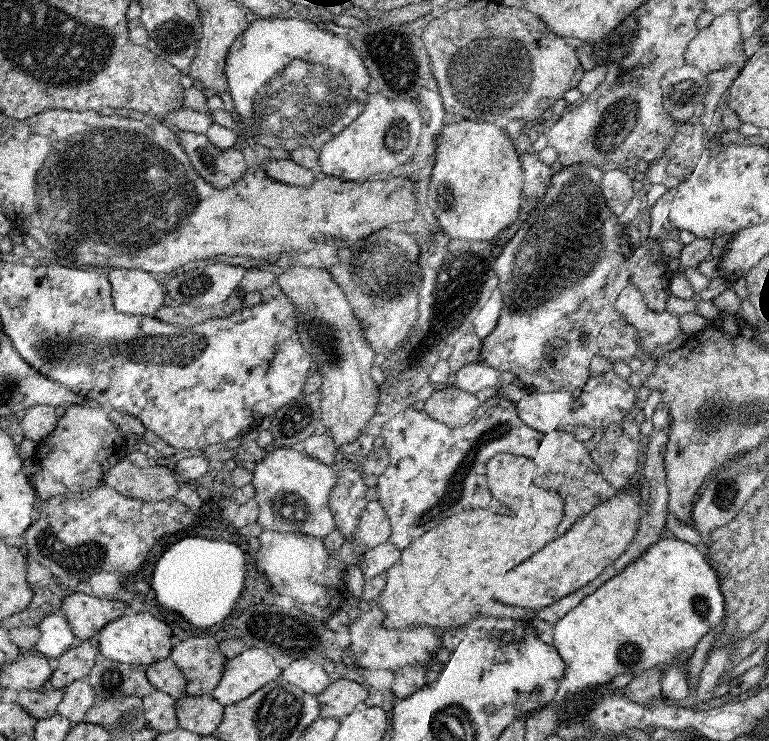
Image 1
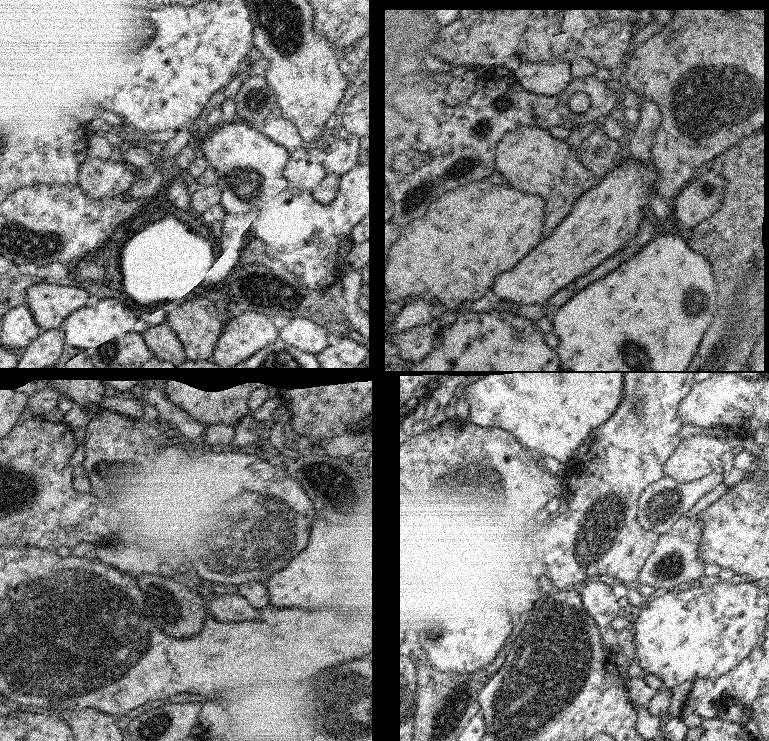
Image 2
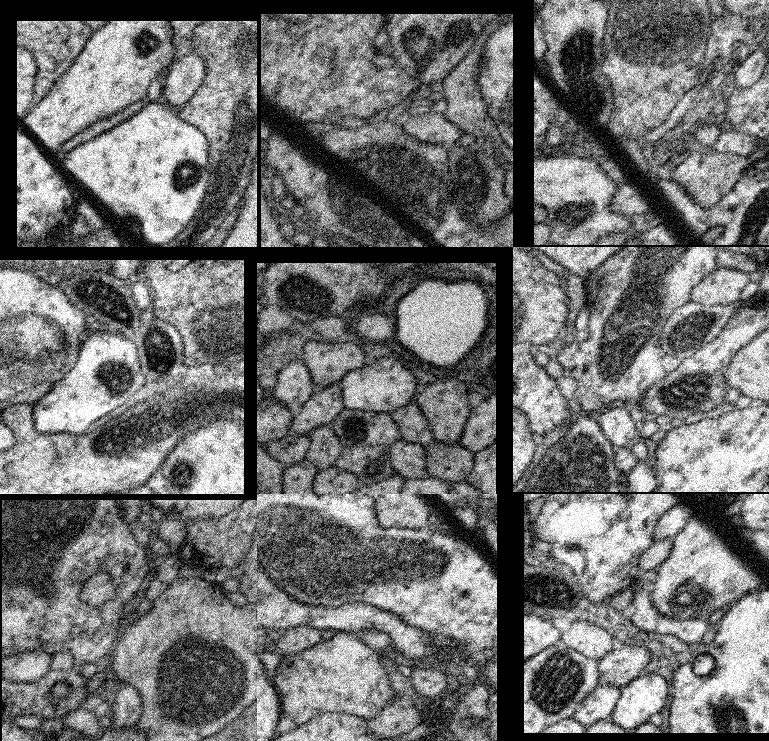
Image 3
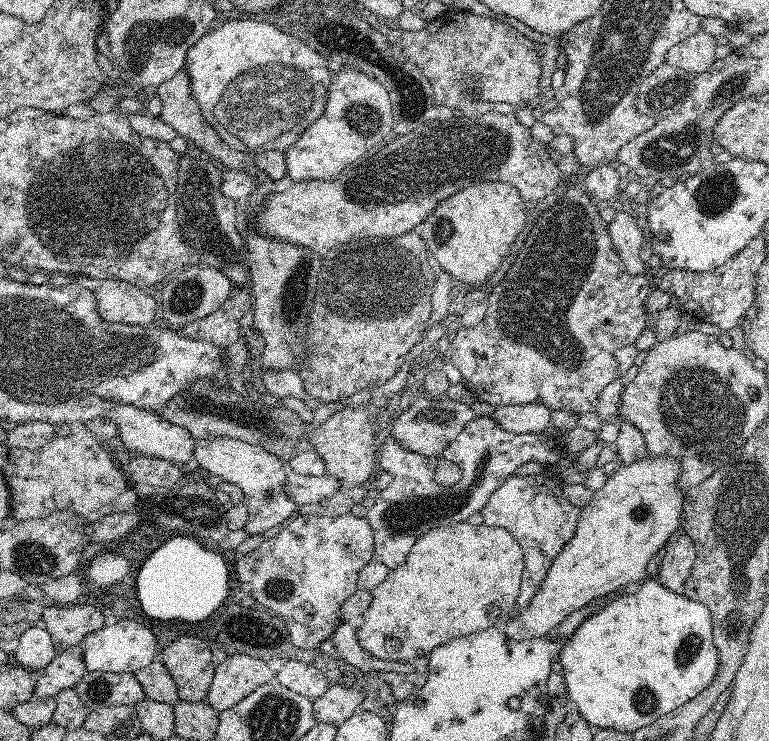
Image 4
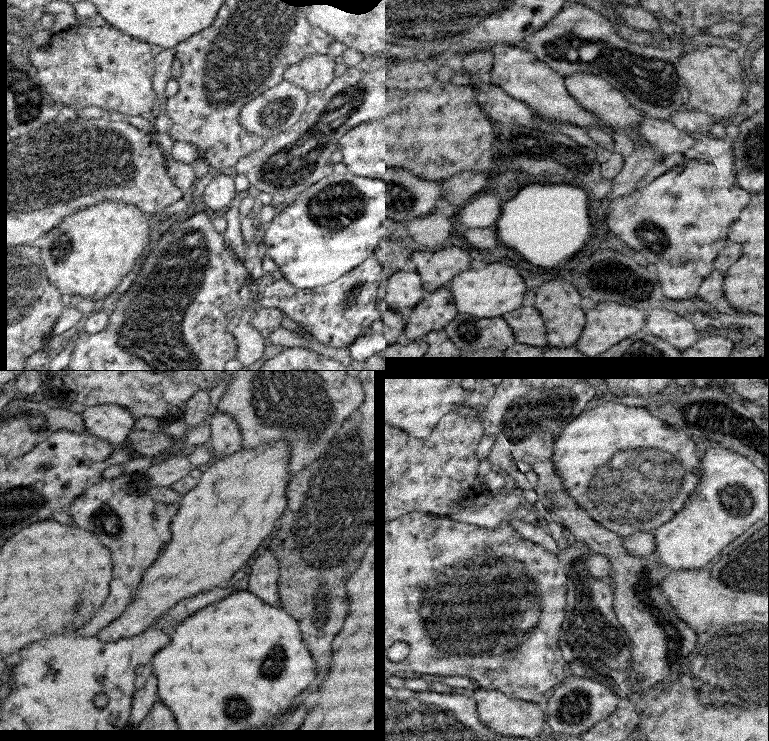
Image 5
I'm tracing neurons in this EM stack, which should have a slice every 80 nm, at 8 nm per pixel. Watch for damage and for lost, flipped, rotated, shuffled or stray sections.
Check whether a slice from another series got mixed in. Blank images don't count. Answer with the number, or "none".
none

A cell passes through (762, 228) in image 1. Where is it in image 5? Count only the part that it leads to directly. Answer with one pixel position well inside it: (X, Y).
(335, 314)

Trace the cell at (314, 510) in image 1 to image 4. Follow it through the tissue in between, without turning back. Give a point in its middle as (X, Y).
(263, 476)

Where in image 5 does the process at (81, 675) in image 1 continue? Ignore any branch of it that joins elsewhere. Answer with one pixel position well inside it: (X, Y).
(438, 311)

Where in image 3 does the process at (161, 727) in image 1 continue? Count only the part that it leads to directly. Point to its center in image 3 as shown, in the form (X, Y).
(410, 459)

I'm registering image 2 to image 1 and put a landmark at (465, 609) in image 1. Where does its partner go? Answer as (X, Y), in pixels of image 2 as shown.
(474, 276)

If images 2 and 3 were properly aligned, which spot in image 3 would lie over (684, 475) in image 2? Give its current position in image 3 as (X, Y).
(711, 298)

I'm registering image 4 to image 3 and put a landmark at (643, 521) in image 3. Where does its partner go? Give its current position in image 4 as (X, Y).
(342, 571)

